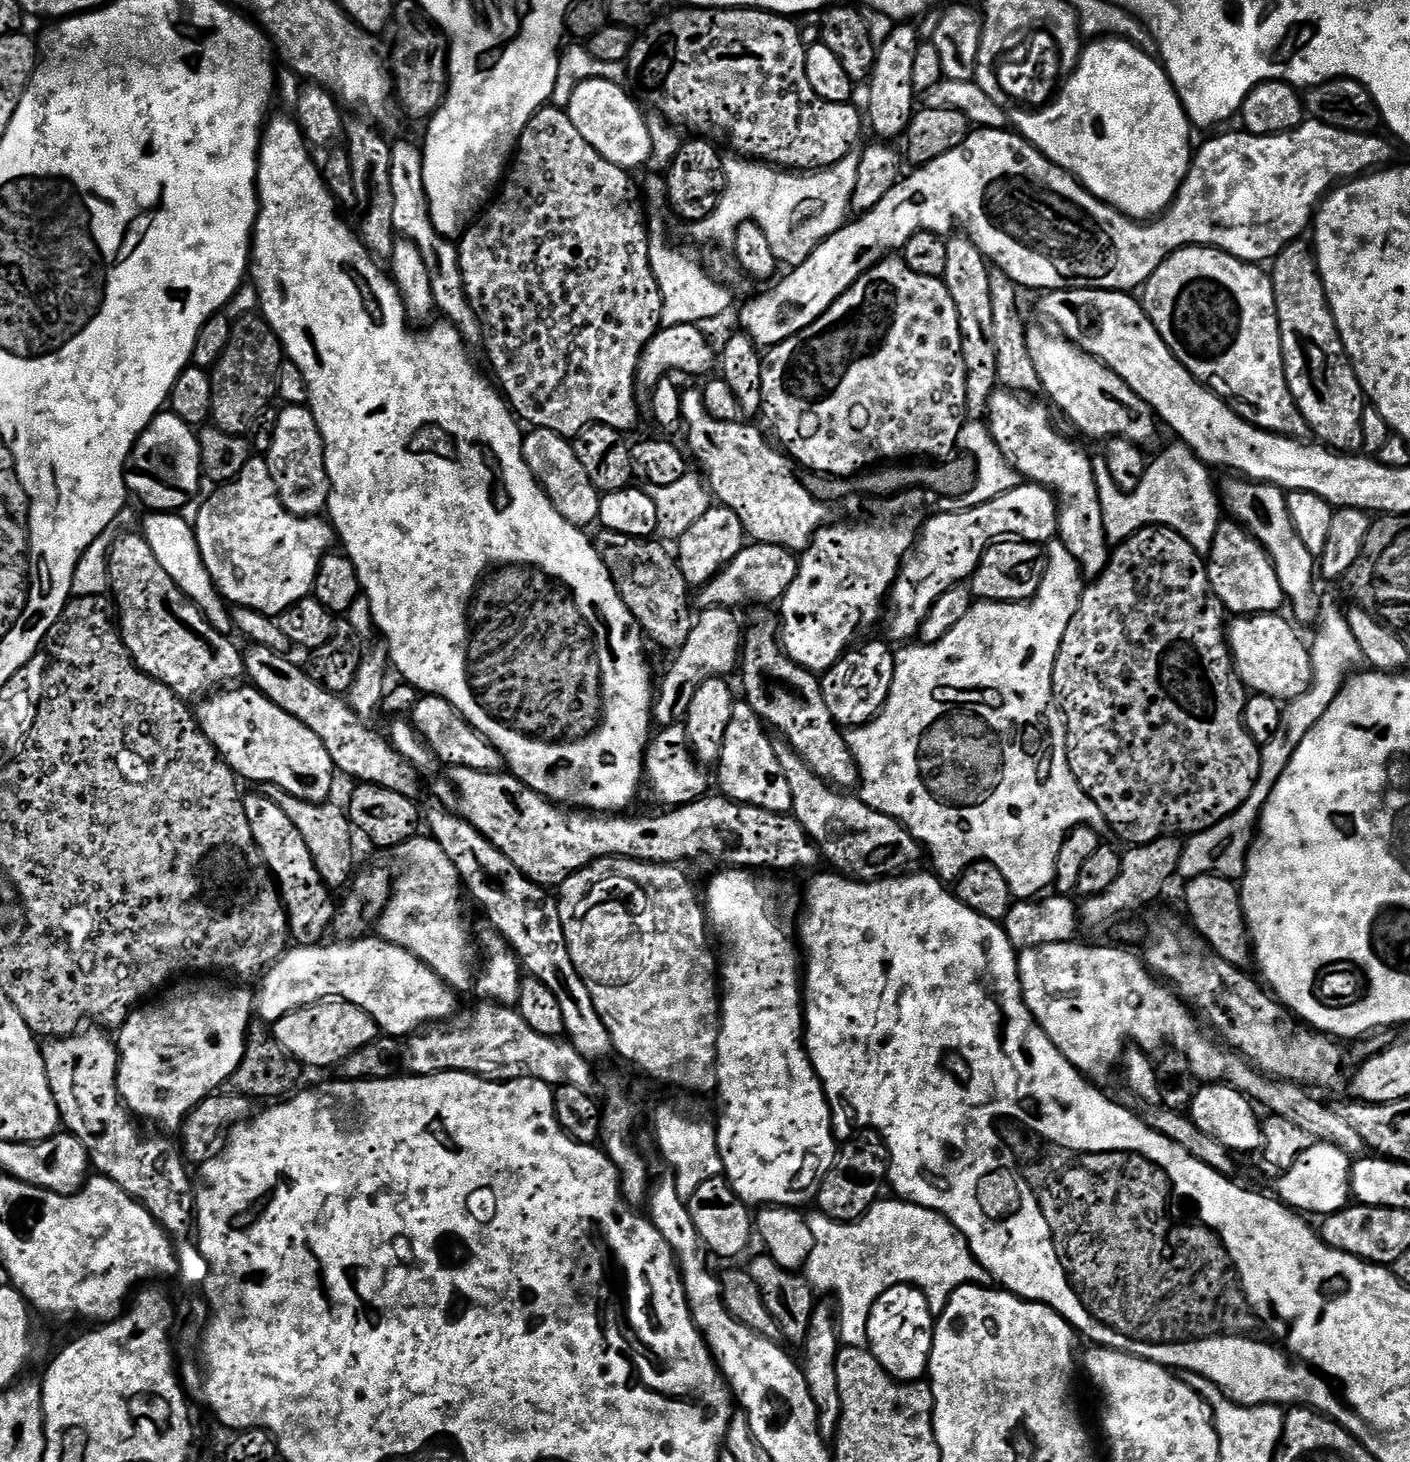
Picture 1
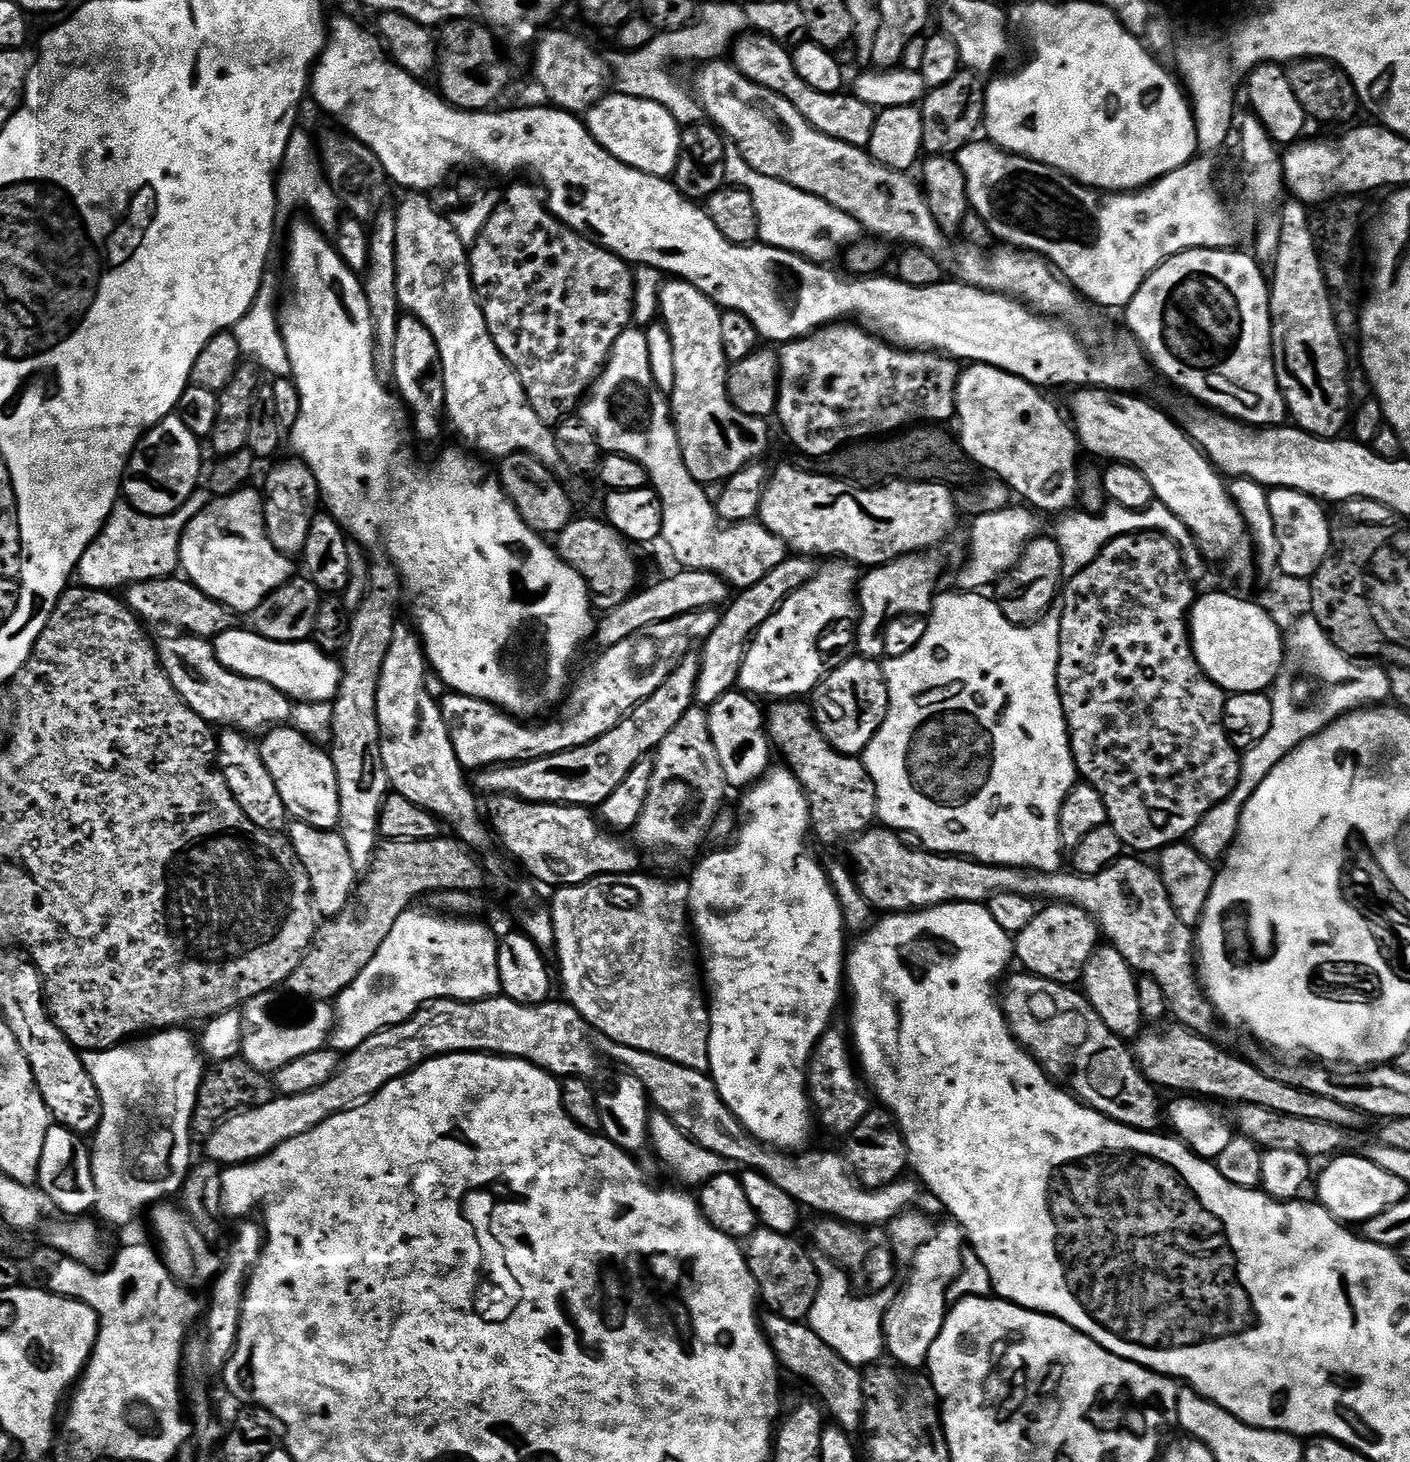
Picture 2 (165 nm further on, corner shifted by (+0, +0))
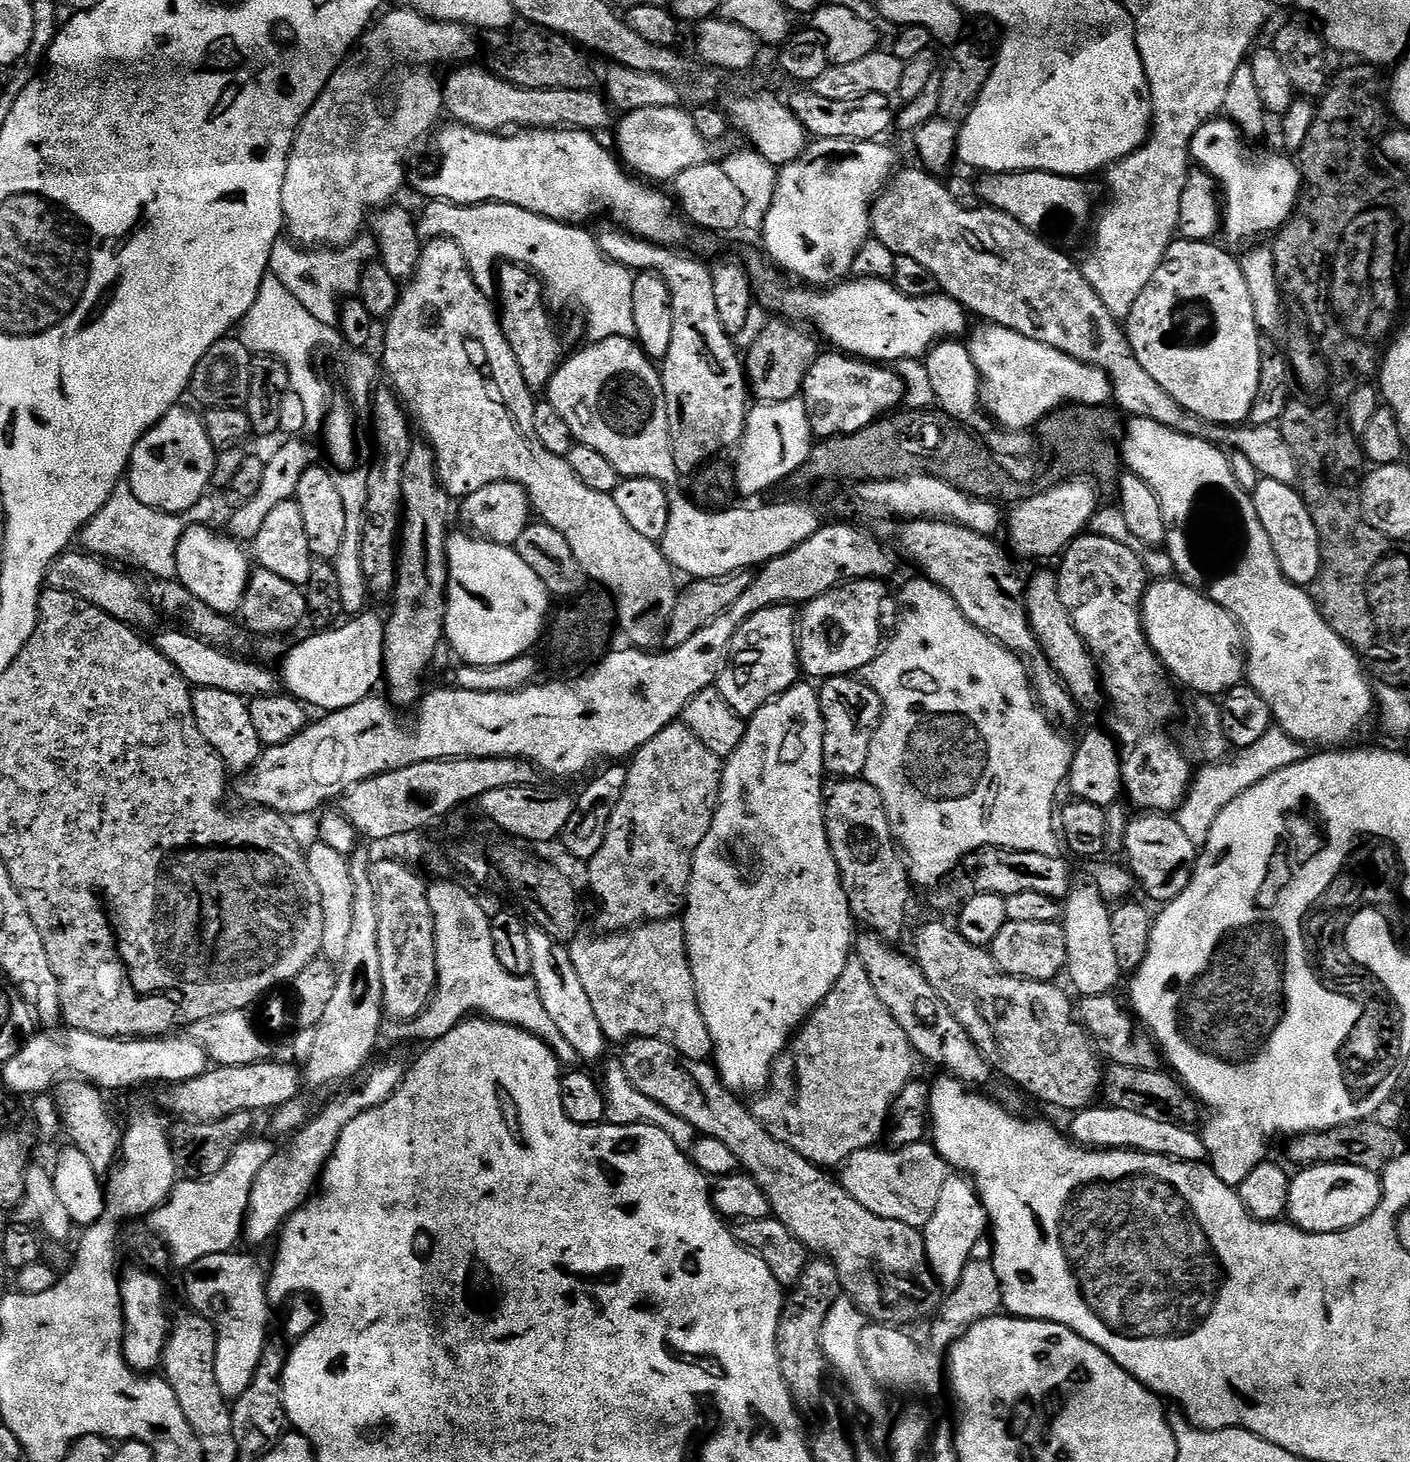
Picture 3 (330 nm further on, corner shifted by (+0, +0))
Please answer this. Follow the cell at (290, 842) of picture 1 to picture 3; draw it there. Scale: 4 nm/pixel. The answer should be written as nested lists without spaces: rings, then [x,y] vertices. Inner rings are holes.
[[[196,688],[192,694],[192,709],[202,730],[202,738],[223,758],[224,767],[229,773],[247,773],[260,759],[262,745],[258,730],[254,730],[254,718],[249,701],[238,694],[226,694],[226,690],[213,688]]]

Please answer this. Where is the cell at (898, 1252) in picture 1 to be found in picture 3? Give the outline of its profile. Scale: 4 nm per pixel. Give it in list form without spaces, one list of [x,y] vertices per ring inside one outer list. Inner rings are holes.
[[[841,1298],[836,1305],[826,1314],[826,1326],[822,1326],[822,1350],[829,1365],[836,1368],[844,1378],[849,1392],[856,1399],[856,1404],[868,1415],[868,1420],[872,1423],[872,1433],[870,1439],[877,1446],[887,1445],[888,1433],[890,1431],[890,1415],[888,1416],[888,1400],[885,1389],[870,1374],[866,1362],[863,1361],[861,1349],[862,1330],[866,1325],[866,1317],[851,1300]]]

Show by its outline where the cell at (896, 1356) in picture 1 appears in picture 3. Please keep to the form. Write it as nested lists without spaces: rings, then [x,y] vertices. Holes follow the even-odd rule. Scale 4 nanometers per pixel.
[[[950,1174],[946,1182],[942,1182],[942,1198],[938,1198],[934,1218],[930,1218],[922,1229],[928,1265],[941,1289],[953,1290],[959,1286],[963,1272],[974,1259],[972,1251],[979,1246],[980,1239],[986,1236],[989,1228],[988,1211],[980,1201],[975,1183],[963,1174]]]

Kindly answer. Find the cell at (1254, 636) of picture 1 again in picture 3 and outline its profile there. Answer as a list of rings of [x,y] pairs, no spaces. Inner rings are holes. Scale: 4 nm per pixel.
[[[1176,578],[1149,583],[1142,601],[1142,619],[1161,664],[1177,681],[1193,688],[1193,693],[1216,698],[1245,679],[1246,645],[1240,624],[1198,589]]]

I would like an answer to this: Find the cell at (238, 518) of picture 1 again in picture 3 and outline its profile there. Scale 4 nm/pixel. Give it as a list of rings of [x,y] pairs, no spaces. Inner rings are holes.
[[[212,526],[188,528],[186,534],[182,534],[182,542],[178,542],[176,551],[176,580],[183,588],[190,590],[194,598],[210,606],[210,610],[219,612],[221,616],[231,617],[239,613],[242,594],[246,594],[248,577],[252,575],[254,568],[250,563],[249,553],[248,556],[244,553],[245,545],[241,541],[223,531],[215,532],[214,529]]]

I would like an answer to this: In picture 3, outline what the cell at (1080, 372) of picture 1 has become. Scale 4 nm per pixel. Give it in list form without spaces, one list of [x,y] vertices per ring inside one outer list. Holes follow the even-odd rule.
[[[1141,416],[1129,419],[1122,432],[1122,460],[1126,465],[1127,471],[1138,474],[1158,494],[1158,502],[1162,506],[1162,514],[1166,518],[1166,530],[1168,539],[1166,550],[1171,554],[1172,561],[1176,566],[1176,576],[1191,588],[1196,588],[1199,592],[1209,596],[1218,606],[1222,606],[1240,624],[1240,629],[1244,632],[1244,642],[1246,645],[1246,680],[1252,685],[1262,698],[1266,698],[1266,706],[1270,706],[1272,719],[1284,733],[1290,738],[1300,740],[1309,746],[1319,746],[1324,750],[1332,750],[1337,746],[1347,745],[1356,736],[1356,731],[1368,720],[1368,715],[1374,712],[1374,688],[1368,685],[1368,676],[1364,673],[1365,665],[1361,657],[1357,656],[1356,651],[1345,642],[1329,624],[1324,621],[1319,607],[1311,595],[1301,585],[1292,583],[1284,571],[1280,568],[1278,558],[1274,554],[1274,546],[1270,542],[1270,534],[1266,534],[1266,526],[1262,526],[1262,518],[1258,518],[1256,501],[1234,478],[1234,470],[1230,470],[1228,456],[1225,455],[1217,445],[1211,444],[1209,440],[1199,440],[1196,436],[1184,436],[1181,432],[1170,430],[1153,420],[1147,420]]]

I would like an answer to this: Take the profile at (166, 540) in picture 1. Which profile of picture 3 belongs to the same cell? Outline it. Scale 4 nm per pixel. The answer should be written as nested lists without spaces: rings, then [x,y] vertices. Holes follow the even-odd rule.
[[[368,611],[338,628],[304,639],[285,653],[280,677],[293,699],[329,713],[346,709],[375,691],[374,686],[383,679],[386,622]]]

